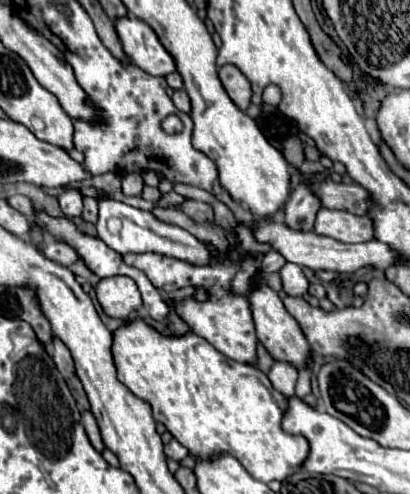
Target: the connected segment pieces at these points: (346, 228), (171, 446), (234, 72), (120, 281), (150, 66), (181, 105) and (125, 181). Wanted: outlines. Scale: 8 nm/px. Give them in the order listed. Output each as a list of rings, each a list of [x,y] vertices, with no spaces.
[[[321,207],[315,221],[315,233],[333,237],[341,243],[365,243],[375,239],[373,221],[347,211],[333,211]]]
[[[171,439],[171,441],[165,445],[165,455],[171,457],[171,459],[175,459],[175,461],[181,461],[181,459],[185,459],[185,457],[189,455],[189,451],[187,451],[179,441]]]
[[[223,65],[219,69],[219,79],[221,79],[227,95],[231,97],[231,101],[241,111],[247,111],[247,107],[251,105],[251,85],[249,85],[247,77],[235,65]]]
[[[107,277],[95,287],[97,299],[105,315],[113,319],[129,319],[143,305],[141,293],[133,279],[129,277]]]
[[[123,17],[115,21],[115,29],[125,53],[139,69],[155,77],[167,77],[177,71],[175,59],[159,43],[159,37],[147,23],[135,17]]]
[[[183,89],[173,93],[173,103],[175,103],[175,107],[177,107],[179,111],[183,111],[183,113],[189,113],[189,111],[191,111],[191,101],[189,101],[189,95],[187,95]]]
[[[140,173],[124,174],[121,178],[121,189],[126,196],[140,196],[144,182]]]

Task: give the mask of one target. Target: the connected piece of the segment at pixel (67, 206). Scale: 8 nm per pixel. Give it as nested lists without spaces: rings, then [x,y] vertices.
[[[65,189],[59,195],[59,205],[67,217],[79,217],[83,211],[83,195],[77,189]]]

